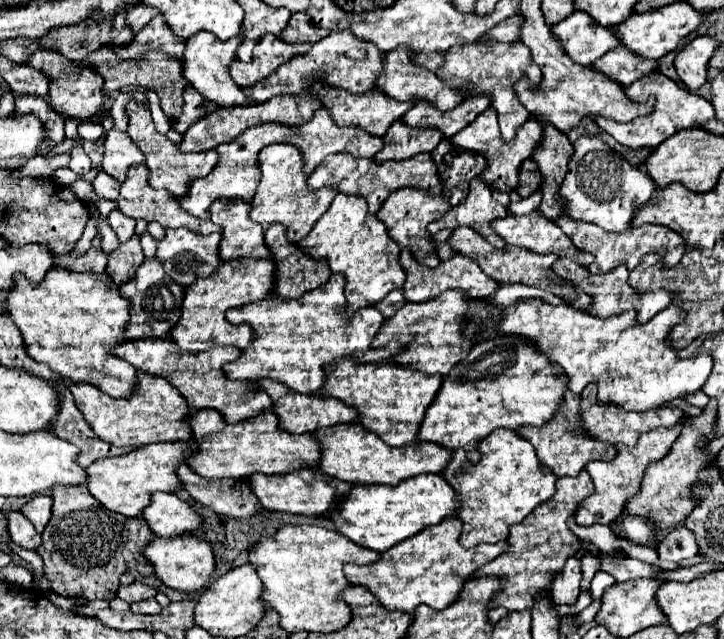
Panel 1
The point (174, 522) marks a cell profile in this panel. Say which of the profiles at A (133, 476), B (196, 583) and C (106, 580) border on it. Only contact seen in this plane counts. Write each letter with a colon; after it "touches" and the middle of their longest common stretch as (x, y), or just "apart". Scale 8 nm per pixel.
A: touches (149, 500)
B: touches (174, 536)
C: touches (147, 526)

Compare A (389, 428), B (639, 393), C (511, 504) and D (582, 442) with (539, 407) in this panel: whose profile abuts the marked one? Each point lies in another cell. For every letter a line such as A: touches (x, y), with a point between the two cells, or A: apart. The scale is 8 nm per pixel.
A: touches (428, 408)
B: touches (538, 354)
C: touches (478, 442)
D: touches (548, 420)

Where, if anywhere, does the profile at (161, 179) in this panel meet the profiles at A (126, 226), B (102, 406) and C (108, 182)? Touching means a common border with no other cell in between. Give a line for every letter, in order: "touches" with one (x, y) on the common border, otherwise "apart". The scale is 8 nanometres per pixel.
A: apart
B: apart
C: apart

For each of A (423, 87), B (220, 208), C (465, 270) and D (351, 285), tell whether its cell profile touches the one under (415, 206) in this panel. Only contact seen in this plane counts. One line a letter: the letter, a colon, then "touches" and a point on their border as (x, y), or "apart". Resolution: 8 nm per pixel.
A: apart
B: apart
C: touches (417, 260)
D: touches (387, 231)

